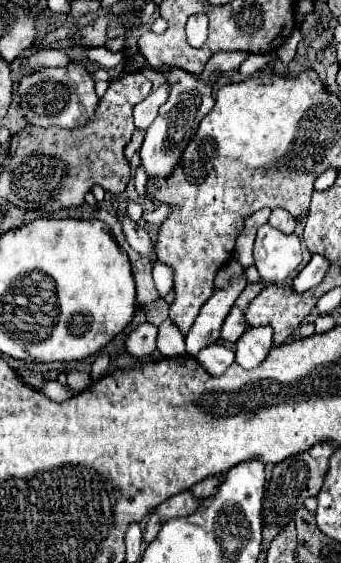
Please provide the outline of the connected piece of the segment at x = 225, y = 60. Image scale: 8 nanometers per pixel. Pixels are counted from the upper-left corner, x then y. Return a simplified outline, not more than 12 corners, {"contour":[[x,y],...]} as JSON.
{"contour":[[243,51],[215,53],[203,73],[193,75],[209,81],[213,73],[239,69],[247,59]]}

